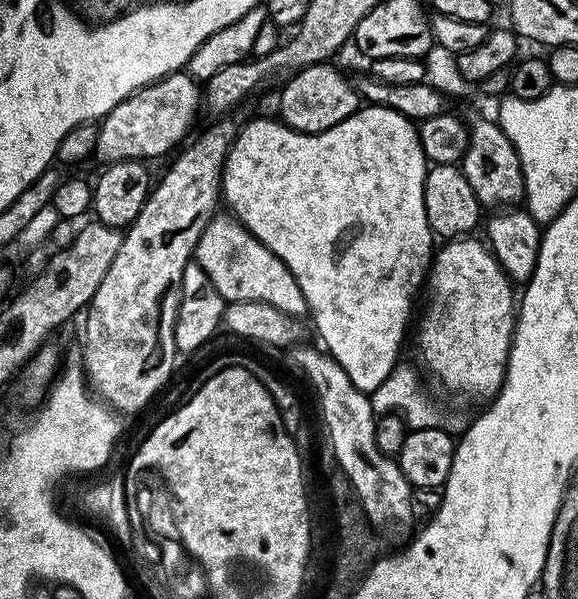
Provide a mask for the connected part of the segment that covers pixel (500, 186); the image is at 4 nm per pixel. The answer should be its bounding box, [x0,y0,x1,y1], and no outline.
[459,119,525,210]

